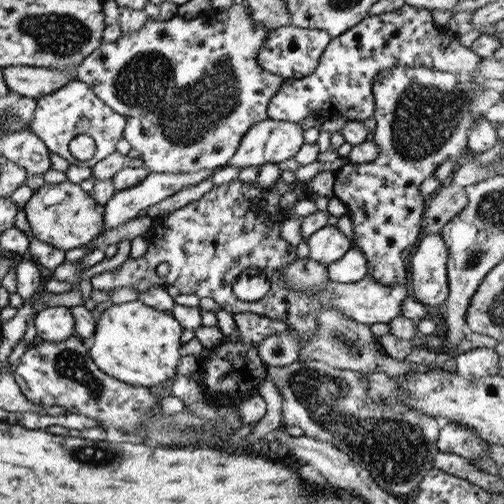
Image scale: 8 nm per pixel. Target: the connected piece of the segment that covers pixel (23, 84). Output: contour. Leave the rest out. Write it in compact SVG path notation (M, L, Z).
M25 66L3 67L5 87L9 88L10 92L33 100L55 92L57 88L72 80L75 78L65 77L59 70Z

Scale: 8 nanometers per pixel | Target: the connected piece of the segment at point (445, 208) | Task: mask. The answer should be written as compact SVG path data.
M448 181L427 198L422 212L422 227L426 234L437 233L466 205L464 187Z

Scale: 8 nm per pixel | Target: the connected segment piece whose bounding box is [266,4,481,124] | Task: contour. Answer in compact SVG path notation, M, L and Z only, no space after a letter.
M404 4L392 12L367 15L358 24L334 37L319 56L319 62L309 76L285 79L277 94L271 96L266 106L266 116L271 120L298 124L309 114L320 115L323 120L339 117L344 118L345 121L362 121L372 116L374 106L371 86L373 86L373 78L381 70L389 70L393 66L425 66L431 70L452 72L451 74L462 74L473 78L479 70L479 60L481 58L473 54L469 48L459 44L455 35L444 31L442 26L435 25L429 10Z

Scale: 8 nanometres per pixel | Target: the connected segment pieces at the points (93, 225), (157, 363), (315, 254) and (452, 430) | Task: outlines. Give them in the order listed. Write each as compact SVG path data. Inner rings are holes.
M65 181L57 184L43 183L32 192L22 206L27 224L39 241L50 244L63 252L81 247L100 235L104 205L97 204L94 198L84 192L78 184Z
M137 300L112 305L97 316L93 345L88 348L88 353L93 364L103 374L115 380L120 380L131 386L155 386L155 384L165 382L174 376L175 367L180 361L181 352L183 353L180 347L181 344L179 344L179 336L181 336L182 329L170 312L155 310Z
M327 225L319 228L306 238L309 249L308 258L322 265L328 265L339 260L353 244L337 229Z
M447 421L438 431L436 445L439 452L457 454L473 465L478 456L488 456L488 443L474 430L453 421Z

